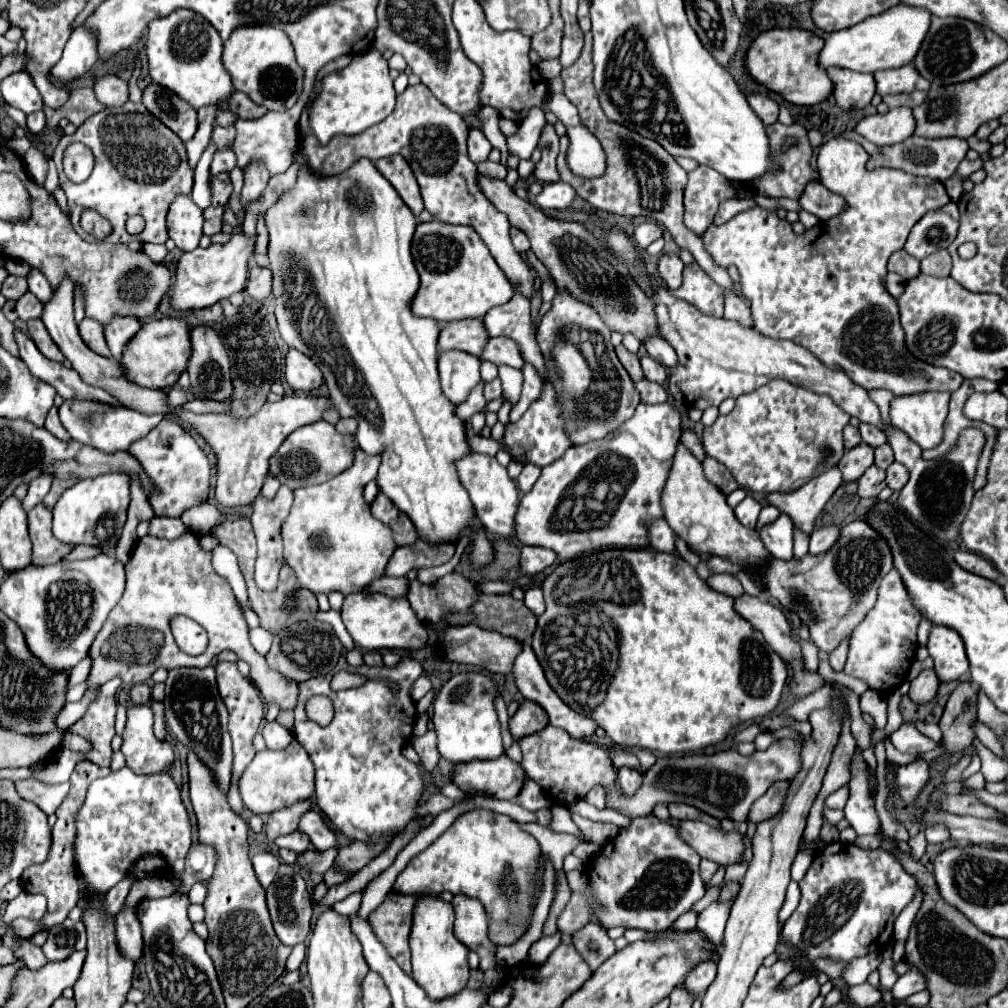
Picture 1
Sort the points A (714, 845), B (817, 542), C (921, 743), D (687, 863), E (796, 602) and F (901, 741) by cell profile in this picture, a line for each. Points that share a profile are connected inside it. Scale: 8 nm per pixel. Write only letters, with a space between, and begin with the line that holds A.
A
B
C F
D
E

